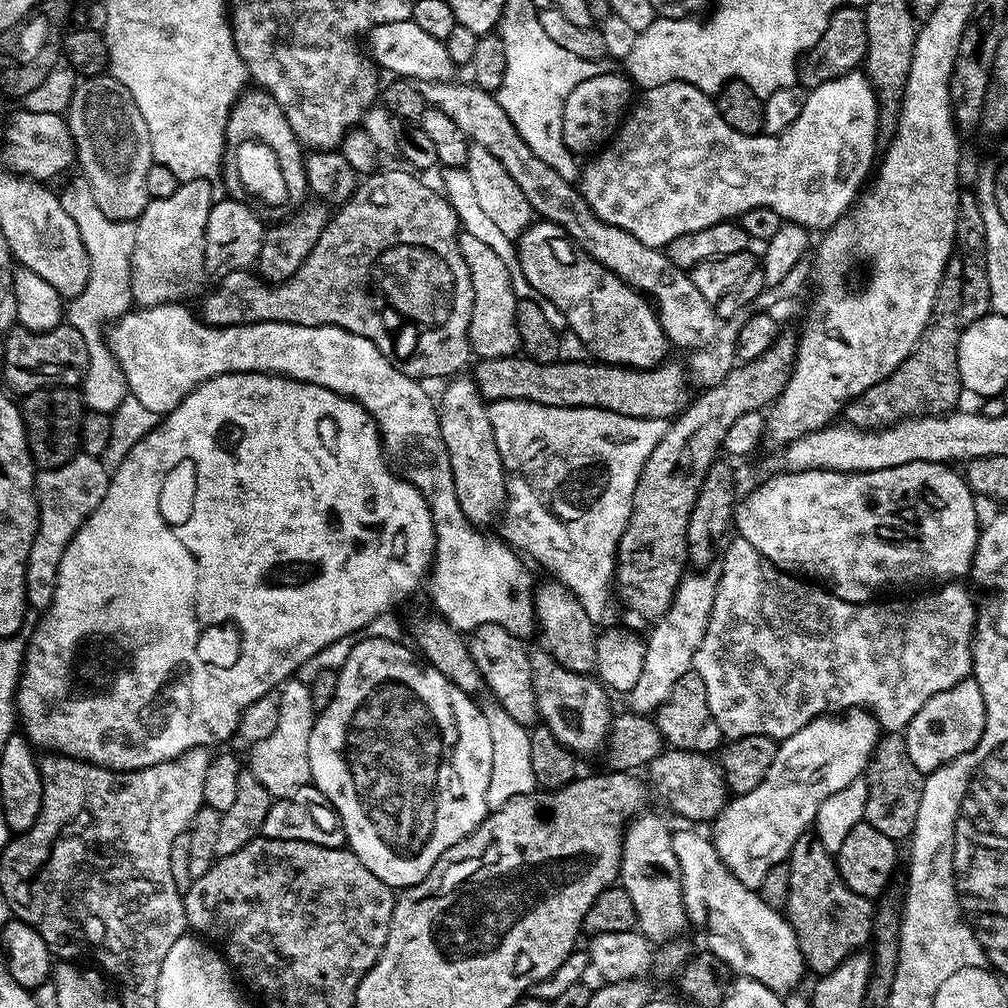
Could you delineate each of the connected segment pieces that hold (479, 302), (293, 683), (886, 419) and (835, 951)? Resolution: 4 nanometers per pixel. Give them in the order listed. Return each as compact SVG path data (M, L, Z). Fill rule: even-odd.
M461 231L458 236L462 258L466 262L466 270L472 275L474 302L468 327L468 345L472 348L472 356L480 360L493 360L503 356L515 356L521 351L516 325L516 301L518 293L512 285L512 272L500 252L492 244L487 244L480 236L472 232Z
M289 678L284 681L278 692L278 730L265 738L263 742L251 745L252 764L250 770L262 786L276 800L294 794L294 790L307 788L312 784L310 774L310 730L314 726L318 713L314 710L314 702L310 702L310 690L300 678Z
M953 254L944 267L934 306L914 350L885 380L854 398L842 413L853 428L875 430L914 416L943 416L955 409L962 385L958 374L958 342L962 325L962 262Z
M809 830L801 834L798 842L794 842L792 854L787 859L790 866L790 898L786 915L788 923L792 925L794 934L798 938L798 946L804 955L804 962L809 973L823 974L832 972L842 961L853 952L861 951L872 938L872 922L874 919L874 904L869 897L854 894L843 884L838 882L838 873L833 853L822 846L816 839L815 831Z

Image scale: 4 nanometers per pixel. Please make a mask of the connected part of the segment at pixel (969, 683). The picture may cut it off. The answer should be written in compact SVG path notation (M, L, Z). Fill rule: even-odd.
M975 678L963 680L950 686L950 690L934 694L934 698L922 702L922 710L918 710L918 714L910 718L907 728L903 729L910 762L914 762L916 769L925 774L938 770L938 766L966 754L980 741L985 722L986 706Z

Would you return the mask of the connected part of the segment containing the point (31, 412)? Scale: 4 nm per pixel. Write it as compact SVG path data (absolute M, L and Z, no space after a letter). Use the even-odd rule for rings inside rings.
M72 386L40 388L27 393L19 405L20 417L24 423L24 433L33 465L37 469L57 468L77 455L80 445L80 424L86 413L81 393Z

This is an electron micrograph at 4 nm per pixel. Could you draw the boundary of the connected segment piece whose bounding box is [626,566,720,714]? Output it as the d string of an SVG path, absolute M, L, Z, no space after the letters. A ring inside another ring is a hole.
M713 566L703 570L692 570L681 580L672 599L672 605L664 616L655 621L652 633L647 633L644 649L646 658L642 658L642 674L638 674L638 682L627 692L627 707L633 712L654 714L670 698L670 690L674 690L674 682L682 678L682 674L693 671L696 663L696 651L702 646L702 638L706 634L706 626L710 622L710 614L714 606L714 594L718 590L720 568Z

